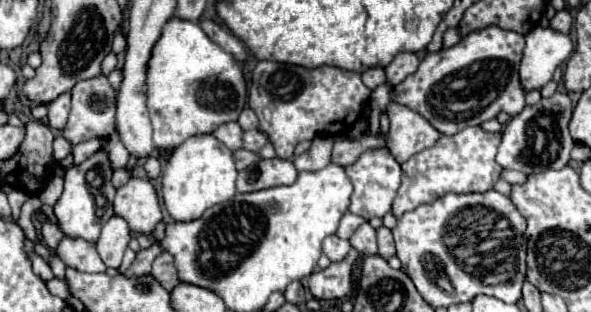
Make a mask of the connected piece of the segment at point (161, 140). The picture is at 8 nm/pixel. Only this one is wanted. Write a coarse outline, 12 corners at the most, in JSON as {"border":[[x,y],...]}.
{"border":[[177,16],[151,50],[153,142],[167,154],[237,120],[235,56]]}

